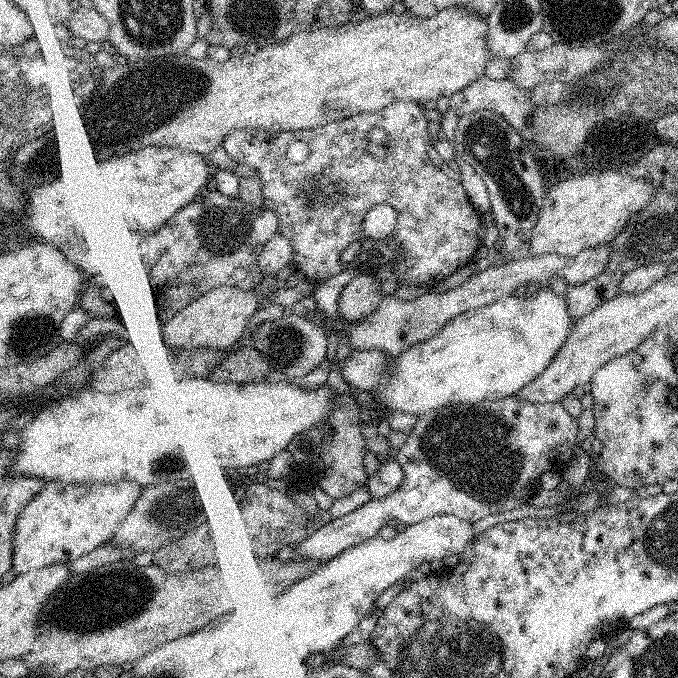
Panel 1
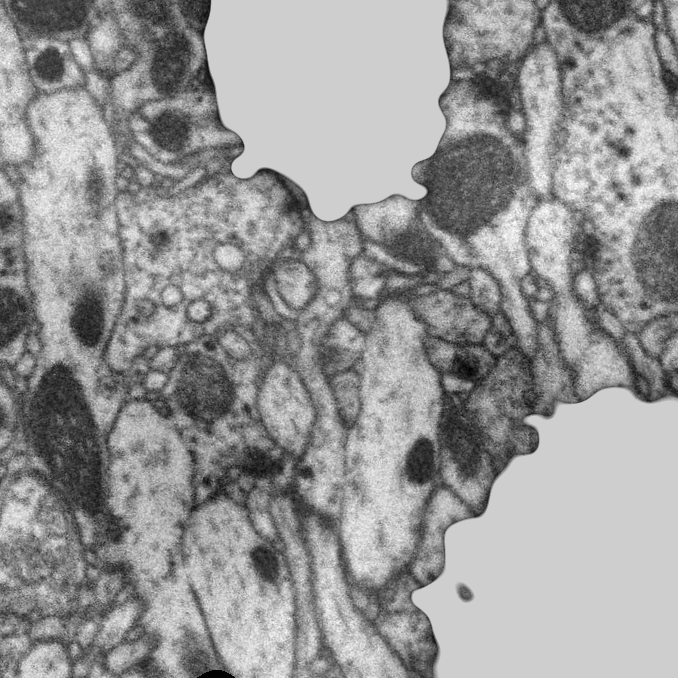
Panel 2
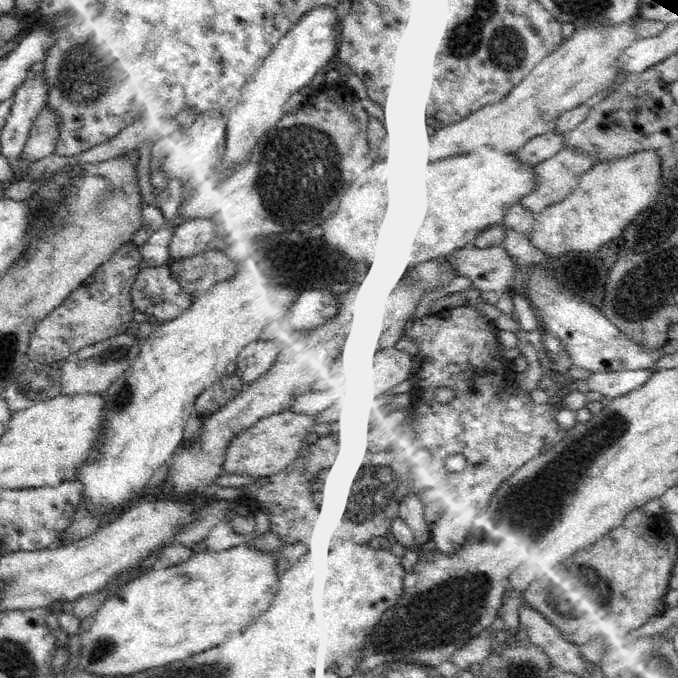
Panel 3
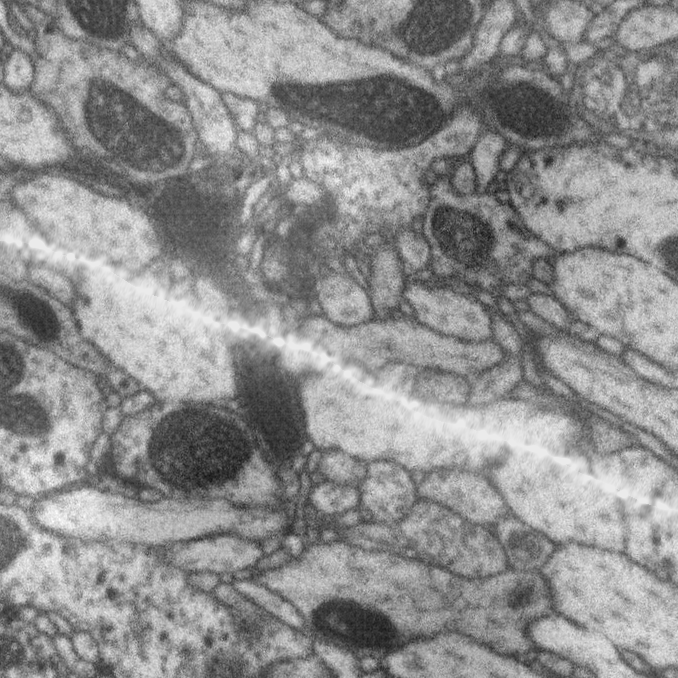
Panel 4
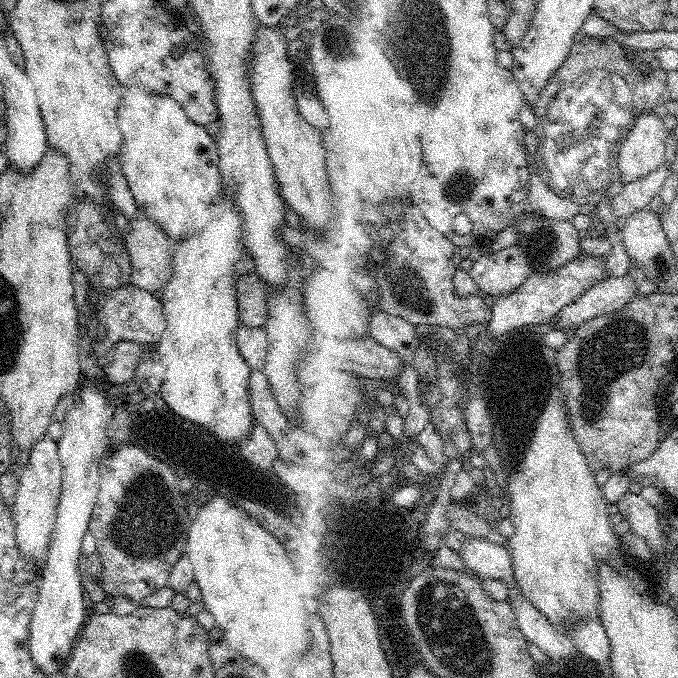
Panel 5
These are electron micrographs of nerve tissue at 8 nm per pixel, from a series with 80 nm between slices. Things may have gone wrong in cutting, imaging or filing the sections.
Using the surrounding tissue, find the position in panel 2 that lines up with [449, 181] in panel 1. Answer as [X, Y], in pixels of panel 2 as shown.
[201, 181]

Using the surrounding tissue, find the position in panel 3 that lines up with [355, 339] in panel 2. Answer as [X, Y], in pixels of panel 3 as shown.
[255, 354]

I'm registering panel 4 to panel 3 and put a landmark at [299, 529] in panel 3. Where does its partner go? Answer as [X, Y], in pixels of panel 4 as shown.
[525, 256]

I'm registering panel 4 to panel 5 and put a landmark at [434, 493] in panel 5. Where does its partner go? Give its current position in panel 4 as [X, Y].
[262, 173]

